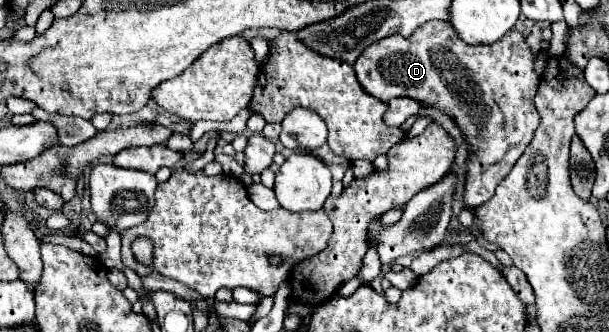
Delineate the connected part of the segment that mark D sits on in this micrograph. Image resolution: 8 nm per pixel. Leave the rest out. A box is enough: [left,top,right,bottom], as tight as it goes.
[355,21,541,207]

